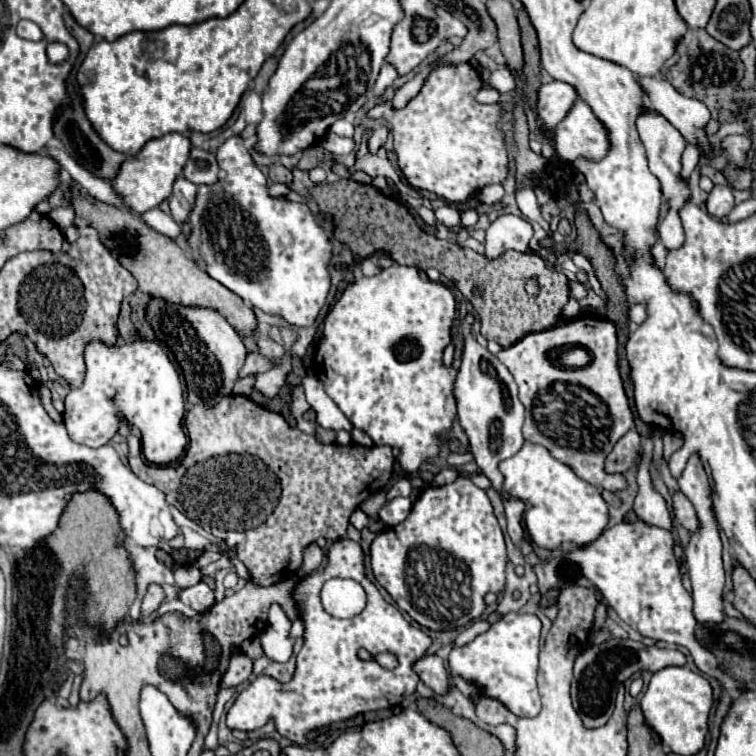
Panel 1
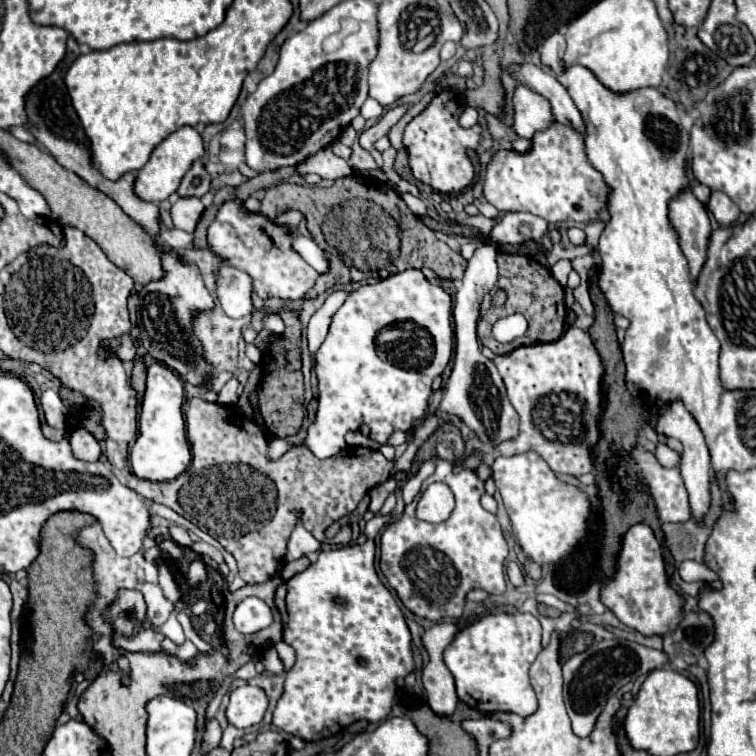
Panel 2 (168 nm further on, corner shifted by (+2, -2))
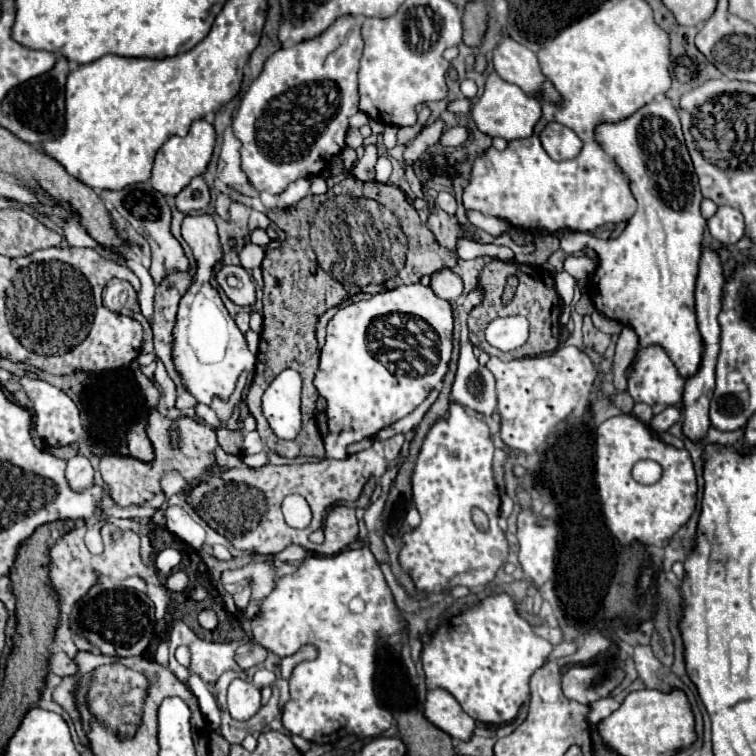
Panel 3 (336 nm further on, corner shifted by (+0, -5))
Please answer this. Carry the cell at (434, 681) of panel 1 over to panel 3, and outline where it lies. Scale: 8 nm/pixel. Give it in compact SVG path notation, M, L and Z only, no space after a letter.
M445 690L427 692L423 714L431 724L447 732L451 738L467 742L475 732L475 720L469 714L465 714L459 702Z

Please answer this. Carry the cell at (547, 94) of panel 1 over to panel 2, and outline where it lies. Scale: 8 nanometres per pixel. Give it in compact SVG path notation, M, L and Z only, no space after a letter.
M527 87L515 89L513 105L515 105L513 129L517 131L519 137L531 139L537 131L545 131L553 123L551 103L543 95Z

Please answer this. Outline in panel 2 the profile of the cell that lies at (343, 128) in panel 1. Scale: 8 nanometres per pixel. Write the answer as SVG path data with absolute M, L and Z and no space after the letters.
M331 145L319 150L303 163L299 163L299 175L305 175L305 173L317 173L322 179L332 181L353 175L347 161L335 156L335 153L331 151Z

